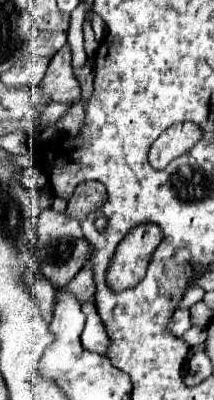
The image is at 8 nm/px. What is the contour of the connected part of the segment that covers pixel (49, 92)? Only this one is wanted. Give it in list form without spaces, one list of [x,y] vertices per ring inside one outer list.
[[[66,44],[52,59],[46,69],[42,83],[38,85],[40,93],[54,103],[78,103],[80,87],[72,73],[72,54]]]

